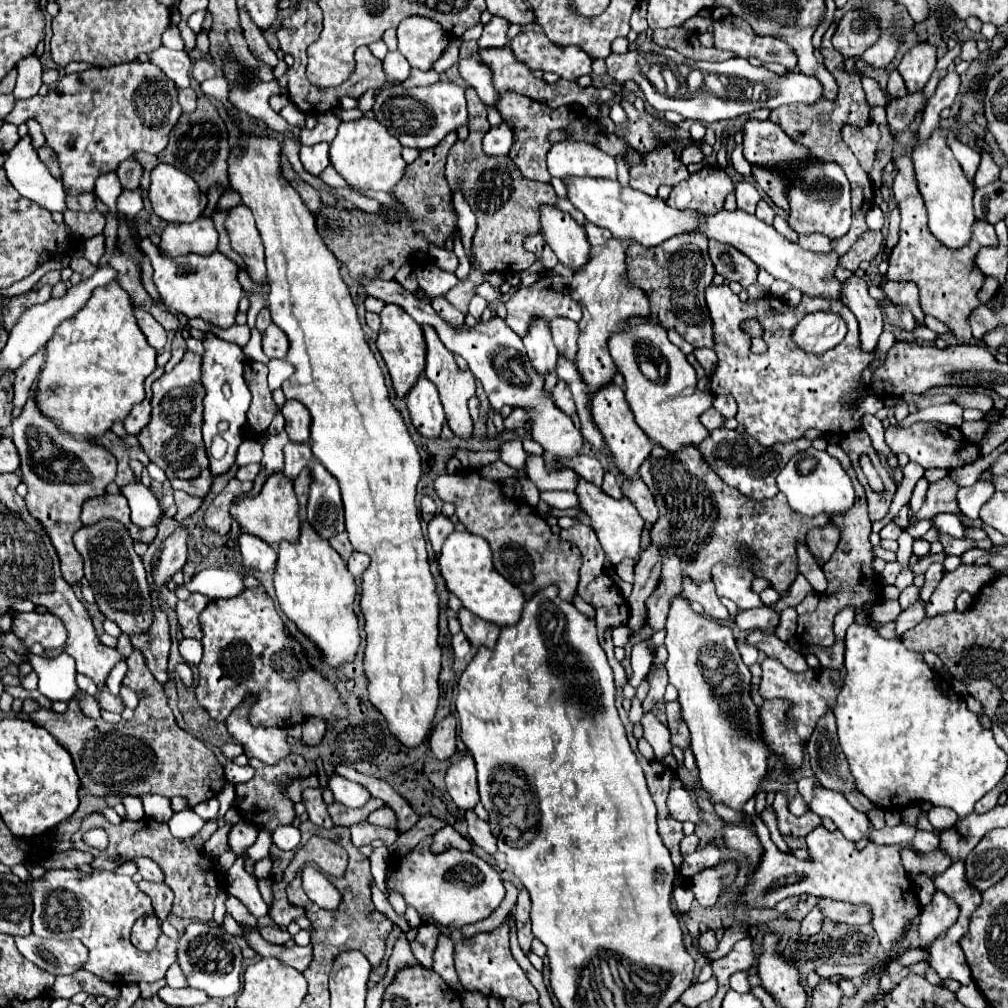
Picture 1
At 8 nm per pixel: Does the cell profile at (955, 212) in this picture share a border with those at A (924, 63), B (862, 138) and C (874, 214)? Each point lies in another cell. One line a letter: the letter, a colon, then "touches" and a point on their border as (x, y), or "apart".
A: apart
B: apart
C: apart

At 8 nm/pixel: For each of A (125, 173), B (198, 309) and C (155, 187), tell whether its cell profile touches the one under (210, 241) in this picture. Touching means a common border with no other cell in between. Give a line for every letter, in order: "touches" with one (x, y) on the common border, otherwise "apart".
A: apart
B: touches (184, 254)
C: touches (185, 222)

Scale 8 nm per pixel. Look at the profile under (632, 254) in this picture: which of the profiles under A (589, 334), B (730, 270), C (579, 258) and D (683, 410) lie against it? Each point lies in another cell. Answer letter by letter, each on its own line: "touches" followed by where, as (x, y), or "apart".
A: touches (631, 282)
B: touches (710, 258)
C: apart
D: touches (658, 322)

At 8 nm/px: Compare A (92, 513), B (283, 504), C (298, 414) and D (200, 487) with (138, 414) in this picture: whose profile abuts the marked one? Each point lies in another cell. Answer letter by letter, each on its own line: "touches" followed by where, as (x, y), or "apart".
A: apart
B: apart
C: apart
D: apart

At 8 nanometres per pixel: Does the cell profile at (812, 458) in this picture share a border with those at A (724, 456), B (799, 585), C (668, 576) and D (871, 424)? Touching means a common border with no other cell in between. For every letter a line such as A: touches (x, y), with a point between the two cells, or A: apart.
A: touches (785, 465)
B: apart
C: touches (800, 512)
D: apart

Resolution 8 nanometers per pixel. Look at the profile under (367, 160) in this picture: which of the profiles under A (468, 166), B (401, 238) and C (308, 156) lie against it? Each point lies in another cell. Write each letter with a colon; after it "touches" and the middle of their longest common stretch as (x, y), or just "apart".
A: apart
B: touches (401, 179)
C: touches (328, 155)

